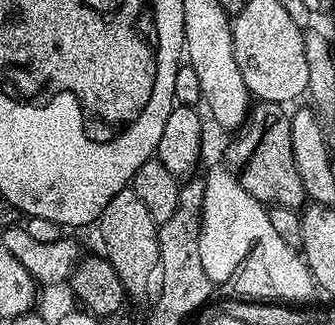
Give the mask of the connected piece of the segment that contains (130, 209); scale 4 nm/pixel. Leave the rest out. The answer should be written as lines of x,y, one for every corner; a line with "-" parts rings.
122,189
120,193
113,195
113,199
109,199
105,211
101,211
97,228
99,237
103,240
102,252
121,279
127,294
132,298
145,296
147,288
150,285
152,288
153,278
159,267
159,226
153,215
149,215
145,203
137,199
134,189

